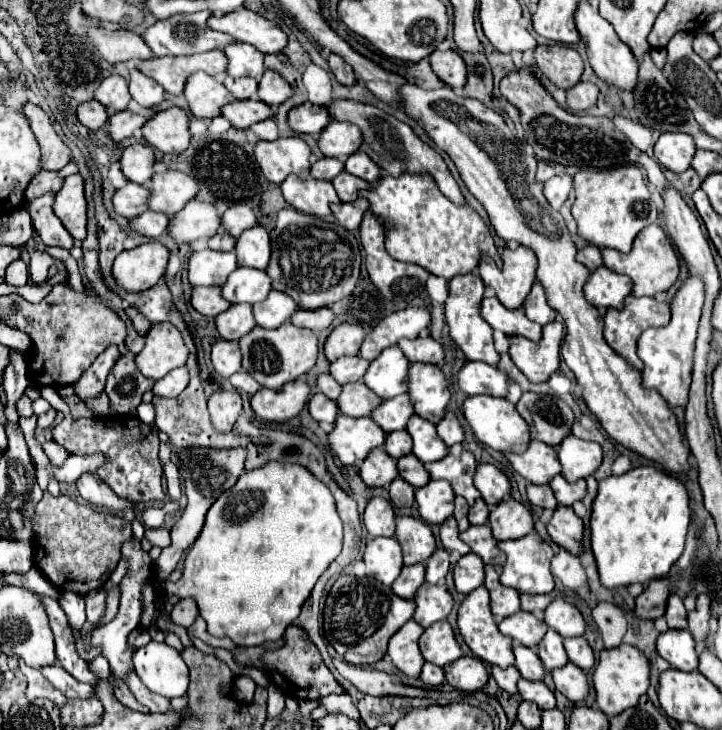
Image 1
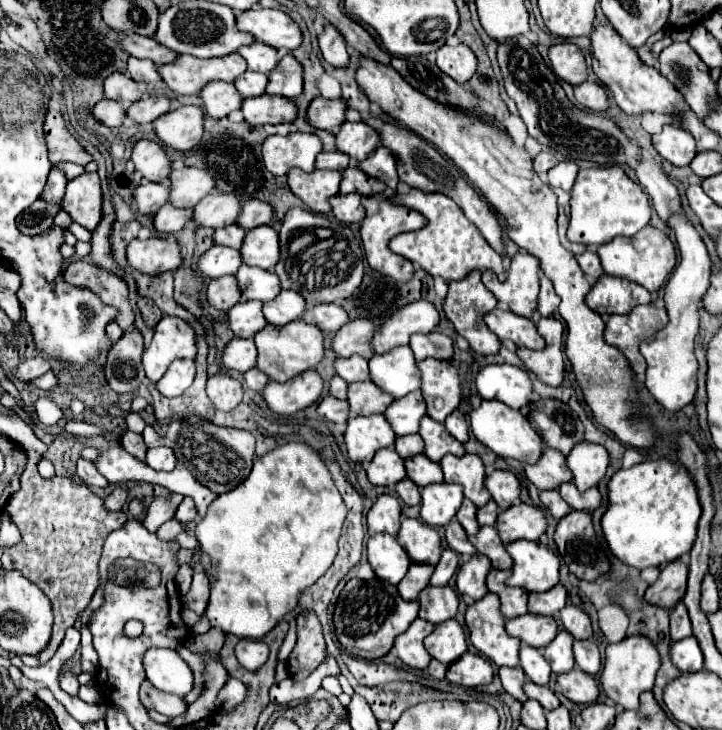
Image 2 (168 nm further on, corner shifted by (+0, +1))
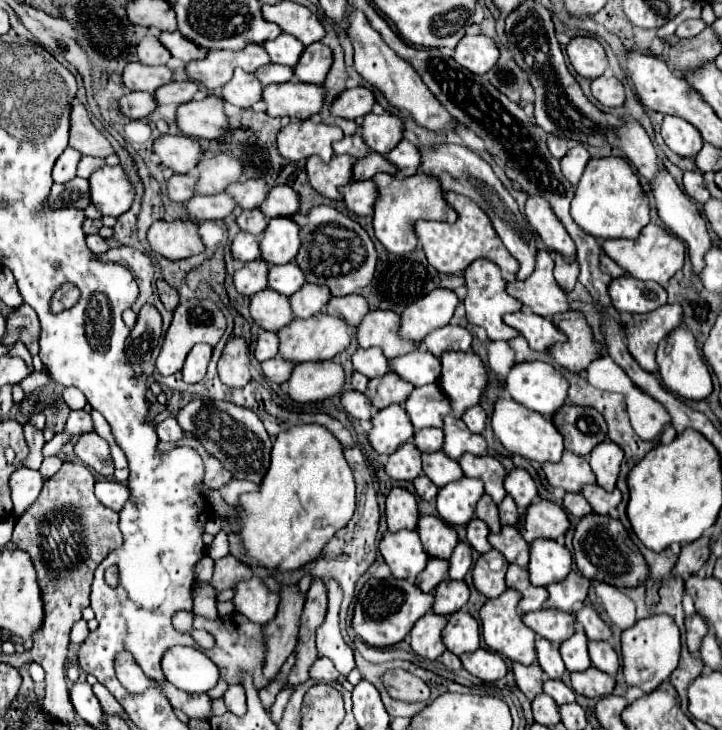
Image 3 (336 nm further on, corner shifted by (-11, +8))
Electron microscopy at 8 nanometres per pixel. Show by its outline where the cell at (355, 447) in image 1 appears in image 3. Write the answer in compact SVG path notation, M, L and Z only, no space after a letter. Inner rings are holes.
M391 405L371 417L369 443L379 455L391 455L401 443L409 441L415 433L409 415L401 405Z

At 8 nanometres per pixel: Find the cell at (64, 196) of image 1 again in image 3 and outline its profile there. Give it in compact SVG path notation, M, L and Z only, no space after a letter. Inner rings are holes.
M121 165L101 167L89 177L91 203L101 215L119 217L133 203L133 187L127 181Z

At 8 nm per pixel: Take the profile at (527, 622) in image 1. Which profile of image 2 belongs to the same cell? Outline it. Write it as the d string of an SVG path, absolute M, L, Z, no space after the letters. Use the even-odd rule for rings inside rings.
M524 614L518 618L512 618L506 622L508 634L520 638L528 646L534 648L544 648L548 646L556 636L558 636L558 622L550 616L534 616L534 614Z

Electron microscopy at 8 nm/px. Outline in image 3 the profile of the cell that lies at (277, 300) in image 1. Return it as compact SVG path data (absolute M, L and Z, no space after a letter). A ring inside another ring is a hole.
M305 283L295 295L289 297L291 311L293 311L293 315L299 317L299 319L311 317L311 315L319 313L319 311L327 305L329 297L331 297L331 293L329 293L327 287Z

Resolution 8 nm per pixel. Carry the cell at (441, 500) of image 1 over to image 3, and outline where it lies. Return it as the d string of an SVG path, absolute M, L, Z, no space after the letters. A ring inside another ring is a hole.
M463 477L447 483L437 493L439 517L449 525L467 525L475 515L475 505L483 495L483 481Z

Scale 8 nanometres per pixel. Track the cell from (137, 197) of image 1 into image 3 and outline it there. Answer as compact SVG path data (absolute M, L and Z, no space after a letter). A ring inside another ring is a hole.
M195 173L173 175L167 179L167 197L177 203L187 203L195 195Z

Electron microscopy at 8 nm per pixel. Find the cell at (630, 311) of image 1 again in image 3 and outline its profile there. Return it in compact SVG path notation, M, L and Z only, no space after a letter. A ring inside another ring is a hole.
M665 303L647 315L633 315L629 323L625 323L627 347L633 359L645 369L655 373L655 351L659 341L669 335L681 323L681 307Z

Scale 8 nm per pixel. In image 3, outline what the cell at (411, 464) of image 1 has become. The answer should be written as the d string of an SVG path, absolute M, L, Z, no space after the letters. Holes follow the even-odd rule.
M435 451L435 453L423 453L421 455L423 461L423 473L437 485L443 487L451 481L457 481L463 477L463 471L459 467L457 461L449 459L443 451Z

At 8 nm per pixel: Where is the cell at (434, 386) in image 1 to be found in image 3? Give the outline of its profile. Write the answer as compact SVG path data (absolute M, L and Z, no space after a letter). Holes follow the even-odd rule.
M449 351L441 355L439 387L451 401L453 415L459 419L465 409L479 403L479 397L487 385L487 373L481 359L473 353Z

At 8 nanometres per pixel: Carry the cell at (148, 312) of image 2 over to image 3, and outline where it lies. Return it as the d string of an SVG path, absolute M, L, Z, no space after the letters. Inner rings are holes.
M163 279L157 281L157 291L159 291L159 299L161 299L161 303L165 305L165 309L167 309L167 311L173 311L173 309L177 307L177 303L179 303L177 291L175 291L173 287L169 287Z

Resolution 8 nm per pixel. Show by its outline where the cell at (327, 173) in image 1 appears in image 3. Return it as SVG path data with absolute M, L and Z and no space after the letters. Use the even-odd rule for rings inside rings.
M351 135L351 137L343 137L339 143L335 143L333 151L337 155L347 153L347 155L353 155L355 159L363 159L369 153L369 147L363 143L361 135Z

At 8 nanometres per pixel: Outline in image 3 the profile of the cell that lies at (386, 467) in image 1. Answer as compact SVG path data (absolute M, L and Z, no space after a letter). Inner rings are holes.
M413 441L403 443L387 457L385 473L399 481L413 481L421 475L421 451L413 445Z

